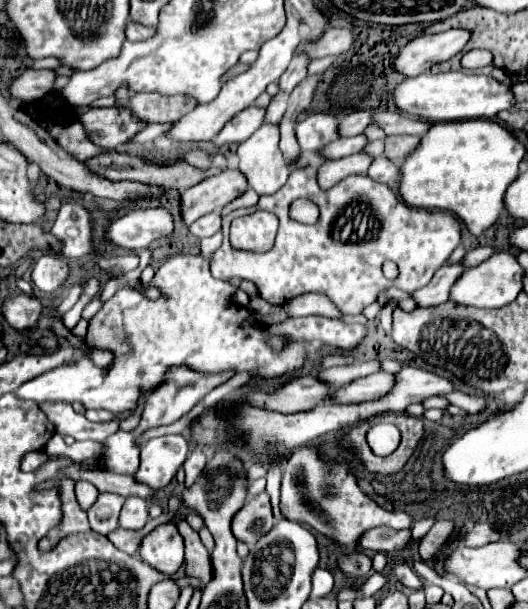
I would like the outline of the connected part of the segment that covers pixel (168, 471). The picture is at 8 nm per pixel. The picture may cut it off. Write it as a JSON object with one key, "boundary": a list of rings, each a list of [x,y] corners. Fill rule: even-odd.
{"boundary":[[[164,435],[142,445],[136,479],[152,489],[166,487],[188,457],[188,441],[182,435]]]}

